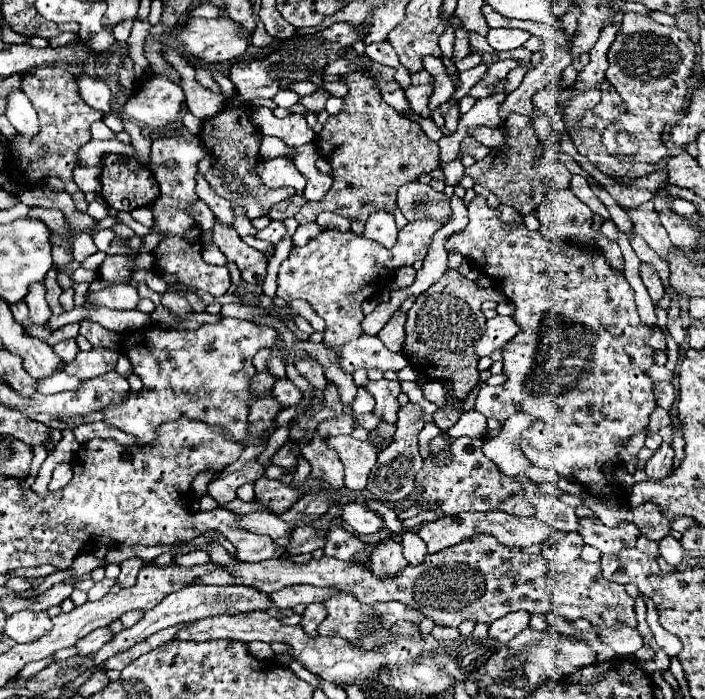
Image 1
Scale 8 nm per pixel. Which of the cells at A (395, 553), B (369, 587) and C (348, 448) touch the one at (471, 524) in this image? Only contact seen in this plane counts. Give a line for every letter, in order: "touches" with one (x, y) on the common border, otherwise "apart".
A: apart
B: touches (473, 536)
C: apart

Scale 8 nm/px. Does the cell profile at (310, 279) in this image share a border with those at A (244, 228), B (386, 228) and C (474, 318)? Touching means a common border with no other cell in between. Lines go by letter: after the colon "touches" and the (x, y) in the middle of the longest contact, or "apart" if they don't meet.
A: apart
B: touches (378, 241)
C: touches (405, 357)

